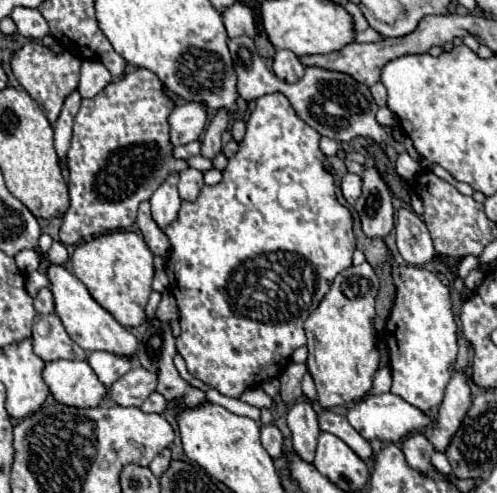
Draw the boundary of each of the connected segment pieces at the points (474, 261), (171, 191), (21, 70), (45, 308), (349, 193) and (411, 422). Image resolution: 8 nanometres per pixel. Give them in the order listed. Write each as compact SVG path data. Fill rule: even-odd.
M468 255L461 259L457 270L458 277L465 279L471 270L478 268L480 265L479 259L476 256Z
M171 173L149 199L153 219L157 221L161 229L165 229L169 223L177 219L177 213L181 207L181 199L177 193L177 181L179 181L179 173Z
M29 41L23 45L11 59L11 69L15 79L21 83L21 87L45 109L45 115L51 125L55 125L59 111L63 107L63 99L77 89L77 73L79 73L81 61L71 53L53 53L43 43Z
M41 289L35 297L35 309L37 313L55 313L55 301L53 301L53 293L51 289Z
M347 173L345 177L343 177L343 181L341 181L341 193L343 193L343 197L347 199L347 203L349 205L355 205L355 201L359 199L359 195L361 195L361 177L357 175L357 173Z
M383 393L383 395L369 397L351 405L347 409L347 419L365 439L369 441L379 439L379 441L389 441L389 443L401 443L409 433L419 433L433 423L433 419L425 411L409 405L399 395L393 395L393 393Z

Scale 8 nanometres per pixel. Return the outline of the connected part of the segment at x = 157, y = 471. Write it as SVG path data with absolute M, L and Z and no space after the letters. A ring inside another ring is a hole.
M163 449L163 451L149 463L149 469L153 471L155 477L159 477L159 475L169 467L169 461L171 461L171 449Z

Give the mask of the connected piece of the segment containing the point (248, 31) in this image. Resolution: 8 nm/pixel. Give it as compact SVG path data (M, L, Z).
M235 3L223 13L223 23L229 33L229 37L239 37L239 35L255 35L255 19L249 7Z

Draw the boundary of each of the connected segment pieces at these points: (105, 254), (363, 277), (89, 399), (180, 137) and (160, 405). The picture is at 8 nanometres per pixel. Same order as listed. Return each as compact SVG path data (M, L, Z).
M113 231L77 245L71 255L73 275L89 289L91 297L107 309L123 327L145 323L145 305L153 281L153 253L141 235L131 231Z
M351 265L331 283L329 293L305 321L307 335L307 367L317 385L317 401L323 409L351 405L361 399L373 385L380 355L375 343L375 295L379 279L371 265Z
M51 361L45 365L43 379L51 395L69 407L97 407L107 395L107 387L97 381L87 361Z
M183 103L169 115L169 141L179 147L197 141L207 121L207 111L197 103Z
M151 393L151 395L145 399L145 403L141 405L141 409L143 409L145 413L163 413L165 407L167 407L167 403L165 403L165 399L163 399L159 393Z

